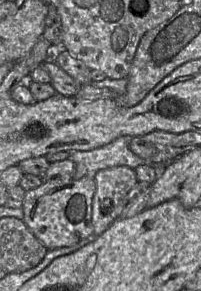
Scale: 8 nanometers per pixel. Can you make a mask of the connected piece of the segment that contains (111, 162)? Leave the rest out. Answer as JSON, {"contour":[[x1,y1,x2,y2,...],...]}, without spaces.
{"contour":[[121,136,89,151,68,151,68,158,75,164,72,178,79,180,84,176,115,166,128,166,134,170,140,165,148,164,130,150,130,138,132,137]]}

